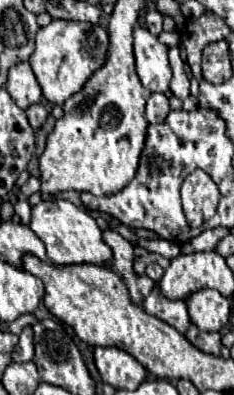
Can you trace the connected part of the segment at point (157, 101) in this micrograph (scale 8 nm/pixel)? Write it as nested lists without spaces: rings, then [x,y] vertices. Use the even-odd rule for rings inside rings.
[[[155,93],[149,97],[147,101],[147,121],[149,123],[163,123],[163,119],[169,115],[171,107],[169,107],[169,99],[163,93]]]

